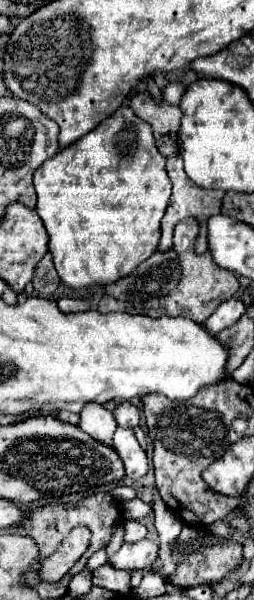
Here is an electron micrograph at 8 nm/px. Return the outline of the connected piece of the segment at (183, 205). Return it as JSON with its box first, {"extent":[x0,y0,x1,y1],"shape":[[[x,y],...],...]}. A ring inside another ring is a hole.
{"extent":[157,154,225,254],"shape":[[[179,154],[167,158],[167,174],[169,174],[169,178],[171,178],[171,182],[173,182],[173,194],[171,194],[167,212],[165,212],[165,216],[163,216],[163,220],[161,220],[161,240],[159,240],[159,244],[157,244],[157,252],[167,252],[167,250],[171,250],[175,224],[181,222],[183,218],[193,216],[193,218],[199,222],[199,236],[197,236],[197,240],[195,240],[195,252],[197,252],[197,254],[203,254],[203,252],[207,252],[207,220],[209,220],[211,216],[215,216],[215,214],[221,212],[221,204],[223,204],[225,192],[223,192],[223,190],[205,190],[205,188],[199,188],[197,184],[193,184],[193,182],[189,180],[189,176],[185,174],[185,170],[183,170],[183,160],[181,160]]]}

